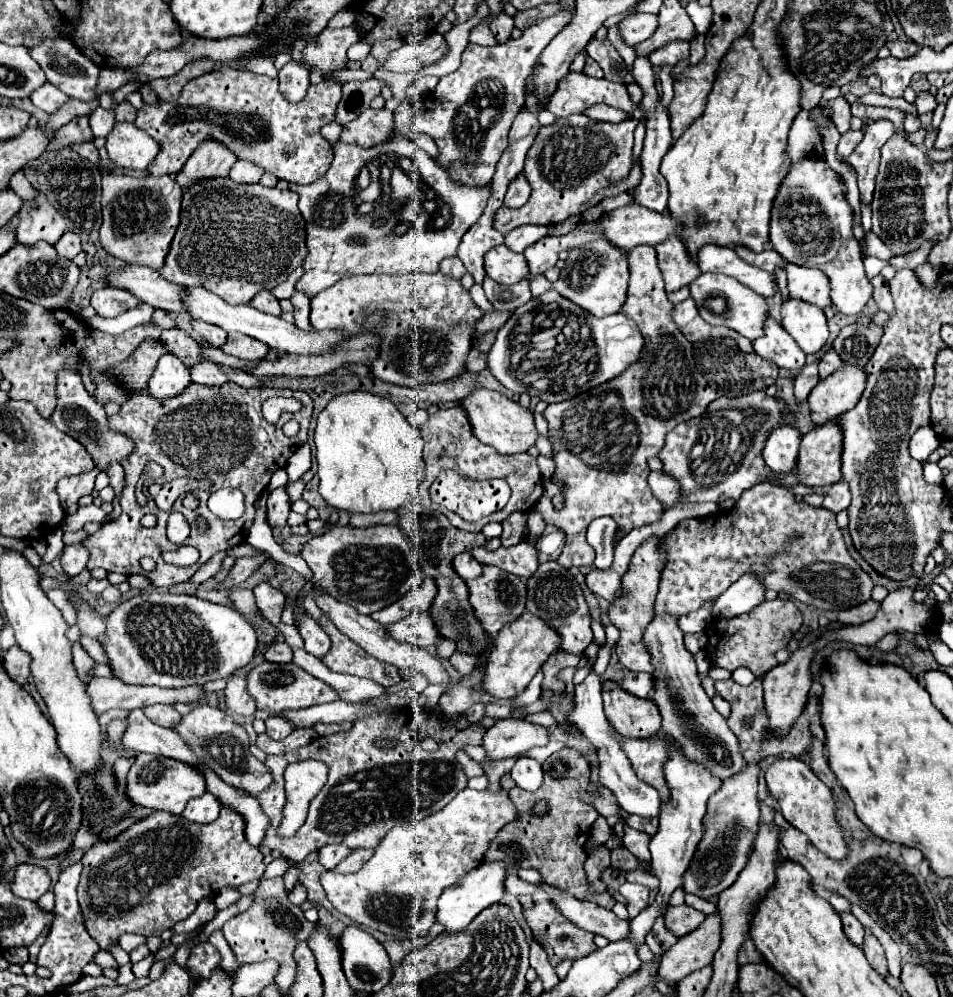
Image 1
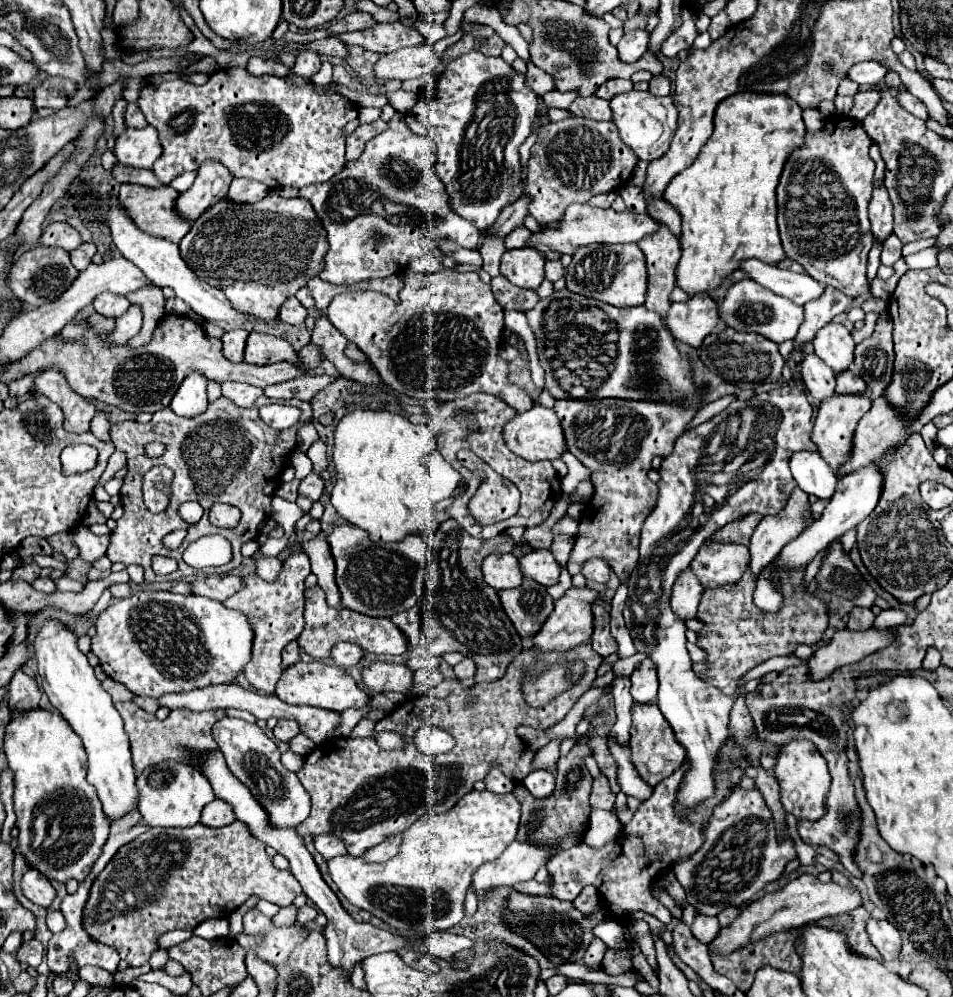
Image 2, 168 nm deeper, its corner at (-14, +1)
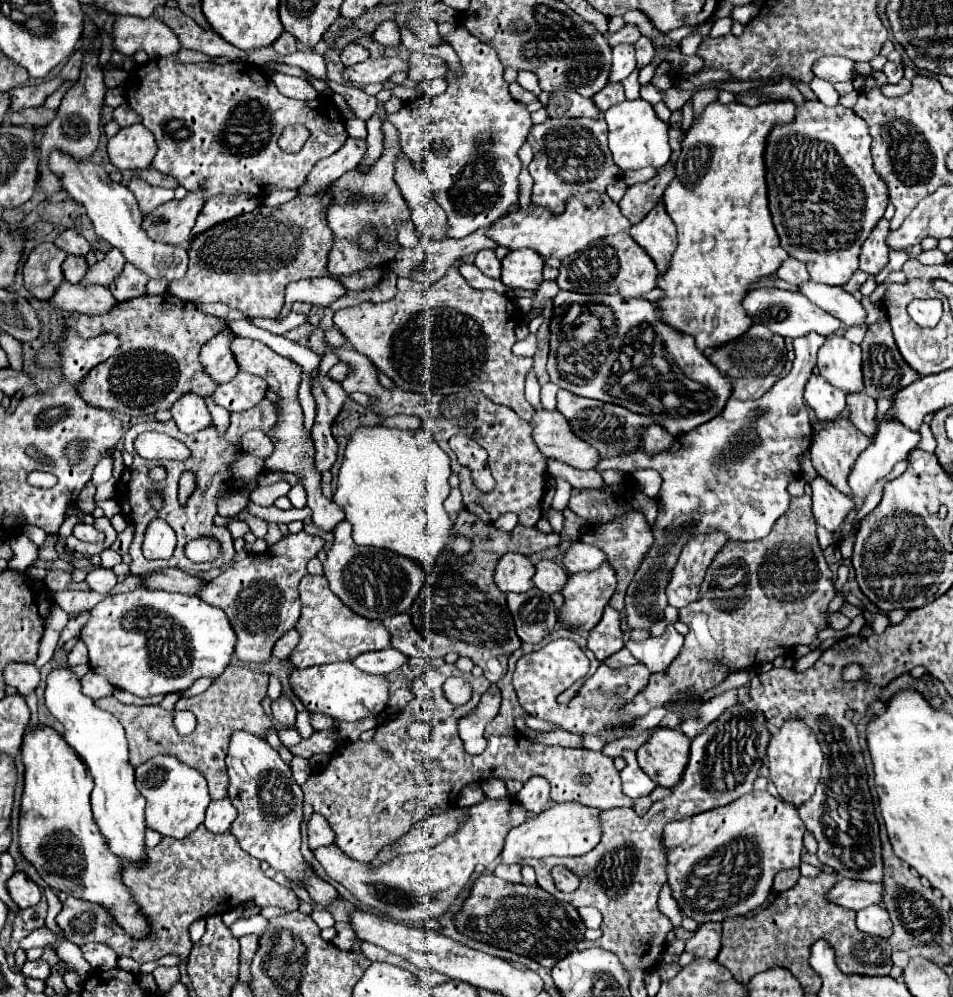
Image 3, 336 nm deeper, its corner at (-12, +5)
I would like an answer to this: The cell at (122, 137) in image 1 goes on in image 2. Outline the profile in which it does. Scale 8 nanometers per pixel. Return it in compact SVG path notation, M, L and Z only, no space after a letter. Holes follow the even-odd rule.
M152 126L146 128L126 128L114 146L114 154L120 164L134 168L152 168L154 160L162 154L162 146L158 142L158 132Z

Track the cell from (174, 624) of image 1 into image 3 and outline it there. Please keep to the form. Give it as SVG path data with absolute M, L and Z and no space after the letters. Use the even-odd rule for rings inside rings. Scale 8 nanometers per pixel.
M138 588L104 598L90 614L80 634L90 652L90 668L140 698L186 690L204 676L214 680L230 664L238 642L224 610L186 594Z

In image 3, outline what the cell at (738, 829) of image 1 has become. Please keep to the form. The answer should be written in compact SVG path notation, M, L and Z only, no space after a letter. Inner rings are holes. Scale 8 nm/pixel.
M752 790L750 794L744 794L740 796L738 800L730 802L728 806L724 808L714 808L714 810L708 810L708 812L700 812L698 816L692 816L688 820L680 820L680 822L670 822L666 828L664 828L664 848L666 848L666 854L668 854L668 884L672 886L672 894L674 898L678 900L678 906L682 910L684 916L690 916L694 918L698 924L704 924L704 922L722 922L724 918L728 916L734 916L734 914L748 914L750 910L758 908L764 904L764 900L768 898L770 890L772 890L772 880L774 876L780 872L780 870L786 870L786 868L798 868L800 866L800 854L802 854L802 838L804 838L804 822L800 822L800 816L796 814L796 808L788 802L782 802L782 800L776 800L774 796L770 796L768 792L760 792L760 790Z

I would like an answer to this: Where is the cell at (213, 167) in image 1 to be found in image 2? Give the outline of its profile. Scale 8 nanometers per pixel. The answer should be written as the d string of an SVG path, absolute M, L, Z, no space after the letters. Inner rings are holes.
M204 162L198 172L194 184L178 194L178 214L186 218L186 222L194 224L198 216L202 216L214 202L220 202L228 194L228 186L232 182L230 172L220 162Z

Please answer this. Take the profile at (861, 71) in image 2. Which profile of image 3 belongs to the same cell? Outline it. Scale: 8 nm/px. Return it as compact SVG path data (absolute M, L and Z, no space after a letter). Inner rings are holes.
M828 56L828 58L820 58L820 62L816 62L814 74L818 78L824 78L828 82L852 82L854 78L854 60L850 58L840 58L840 56Z

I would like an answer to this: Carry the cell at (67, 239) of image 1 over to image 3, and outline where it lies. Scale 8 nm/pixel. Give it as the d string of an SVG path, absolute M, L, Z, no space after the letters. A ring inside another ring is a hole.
M68 256L62 264L62 270L64 270L64 278L70 282L70 284L78 284L80 278L86 274L88 270L88 262L84 256Z

